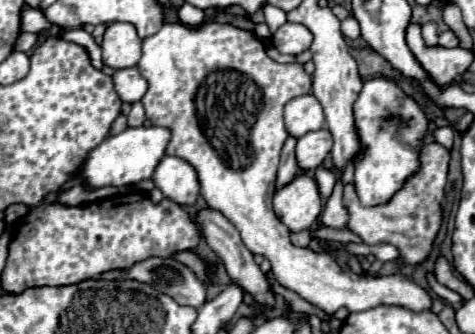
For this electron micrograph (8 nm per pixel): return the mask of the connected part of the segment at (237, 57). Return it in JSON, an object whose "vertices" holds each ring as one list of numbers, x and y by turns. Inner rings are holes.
{"vertices":[[167,23,155,35,143,41,139,71,149,83,149,89,141,99,147,119,151,119,153,125,169,127,173,133,165,153,181,157,195,167,201,183,201,197,211,209,225,215,237,227,243,243,251,253,263,255,271,261,271,269,283,287,295,291,305,301,317,305,329,315,333,315,339,307,347,307,349,311,365,311,377,305,397,305,415,313,431,309,431,295,405,275,393,273,373,277,343,269,327,253,313,253,311,249,299,249,291,245,289,229,275,217,271,197,275,193,279,153,285,139,289,137,283,121,283,107,287,101,311,91,311,75,303,71,303,65,281,65,273,61,267,57,263,43,251,31,237,29,229,23,205,23,201,27],[201,91,203,111,197,107,197,95]]}

